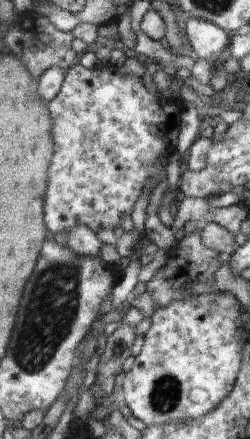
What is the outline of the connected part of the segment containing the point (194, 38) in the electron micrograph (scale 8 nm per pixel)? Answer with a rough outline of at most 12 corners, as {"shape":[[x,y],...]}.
{"shape":[[190,17],[185,34],[199,58],[216,58],[230,35]]}

